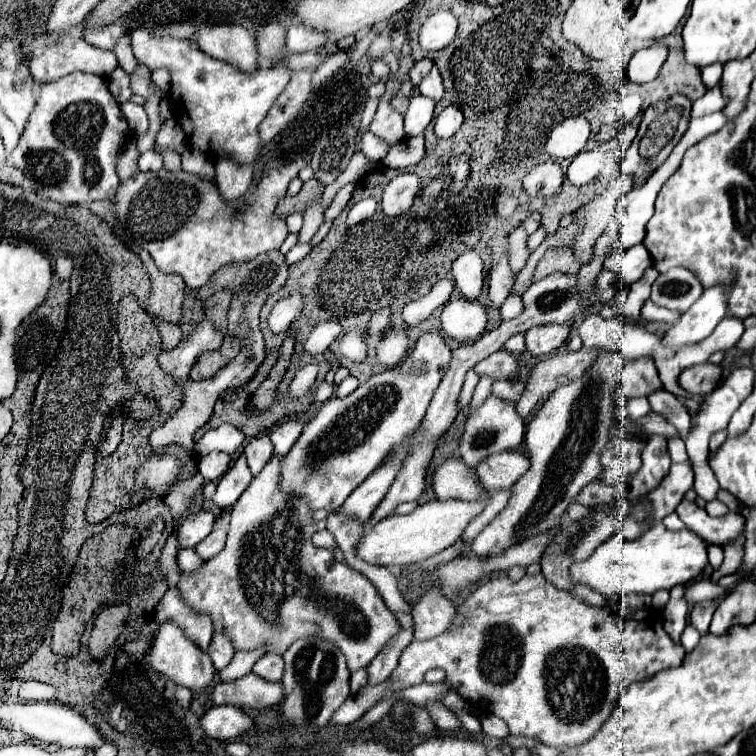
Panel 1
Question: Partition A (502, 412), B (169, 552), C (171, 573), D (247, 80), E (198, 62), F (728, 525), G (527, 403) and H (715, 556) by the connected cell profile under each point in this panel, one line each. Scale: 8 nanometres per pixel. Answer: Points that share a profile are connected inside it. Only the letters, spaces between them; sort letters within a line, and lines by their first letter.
A
B C
D E
F
G
H

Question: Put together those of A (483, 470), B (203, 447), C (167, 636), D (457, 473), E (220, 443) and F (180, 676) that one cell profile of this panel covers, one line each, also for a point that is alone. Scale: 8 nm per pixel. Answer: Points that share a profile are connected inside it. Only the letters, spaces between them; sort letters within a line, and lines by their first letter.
A
B E
C F
D

